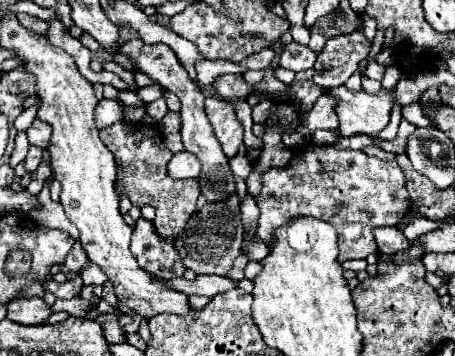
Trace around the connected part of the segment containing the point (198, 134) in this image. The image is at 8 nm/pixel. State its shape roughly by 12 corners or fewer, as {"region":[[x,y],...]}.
{"region":[[133,38],[119,54],[181,100],[185,150],[207,202],[235,196],[201,88],[167,44]]}

